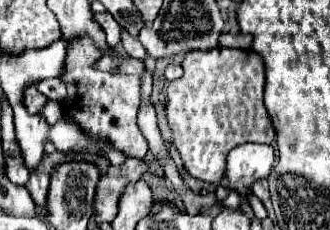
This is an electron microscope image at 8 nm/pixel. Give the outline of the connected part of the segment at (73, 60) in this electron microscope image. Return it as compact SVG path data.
M79 35L77 39L67 39L67 55L65 69L59 79L67 85L65 105L69 107L69 117L79 125L79 129L95 137L97 141L107 141L113 149L121 151L125 157L145 159L147 141L137 129L137 111L141 103L141 77L139 75L121 75L121 73L101 73L95 69L95 63L101 59L101 51L87 39L87 35Z

